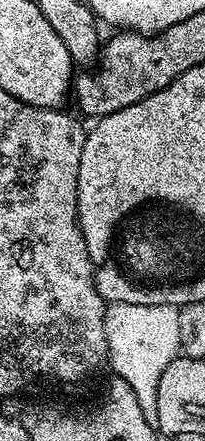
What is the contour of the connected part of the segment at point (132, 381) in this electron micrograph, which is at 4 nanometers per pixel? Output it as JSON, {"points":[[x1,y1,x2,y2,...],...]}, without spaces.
{"points":[[111,304,104,311,107,365,112,365,112,374,120,378,138,398,158,396,158,380,162,372,180,354,178,340,178,309,162,304]]}

